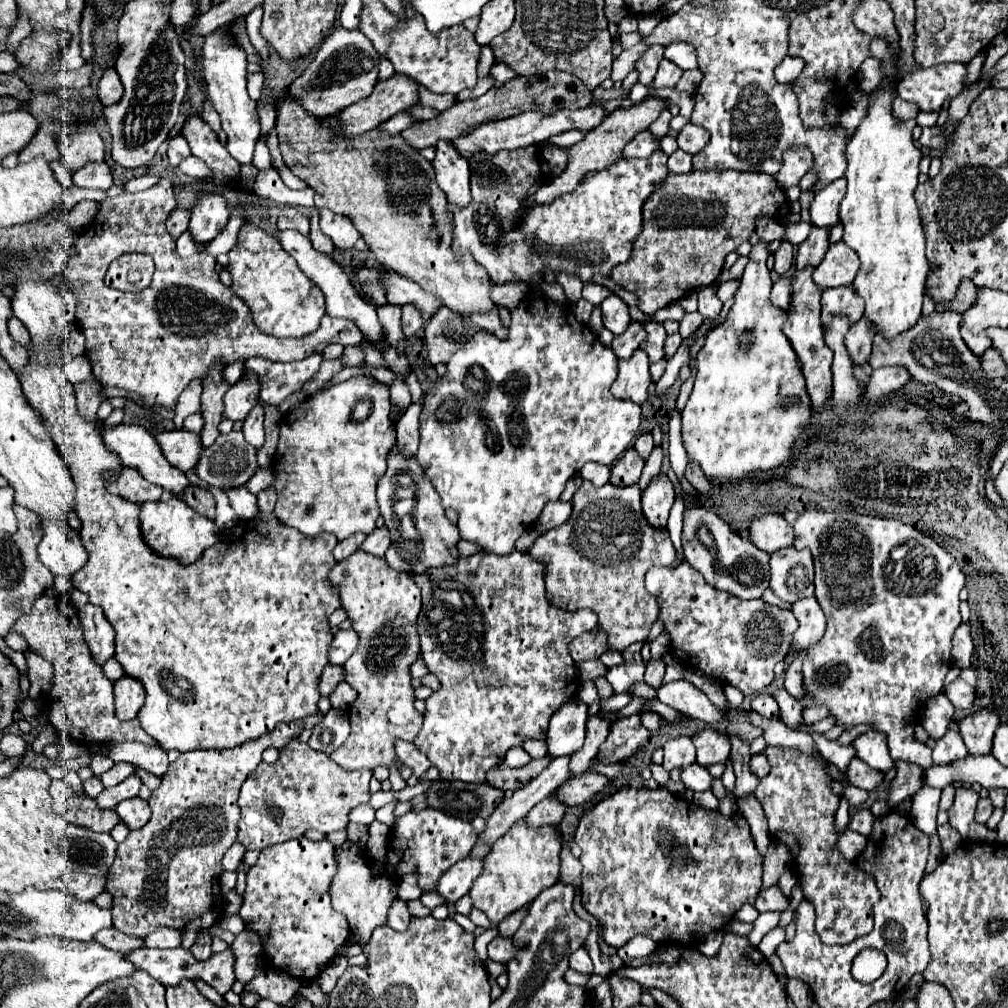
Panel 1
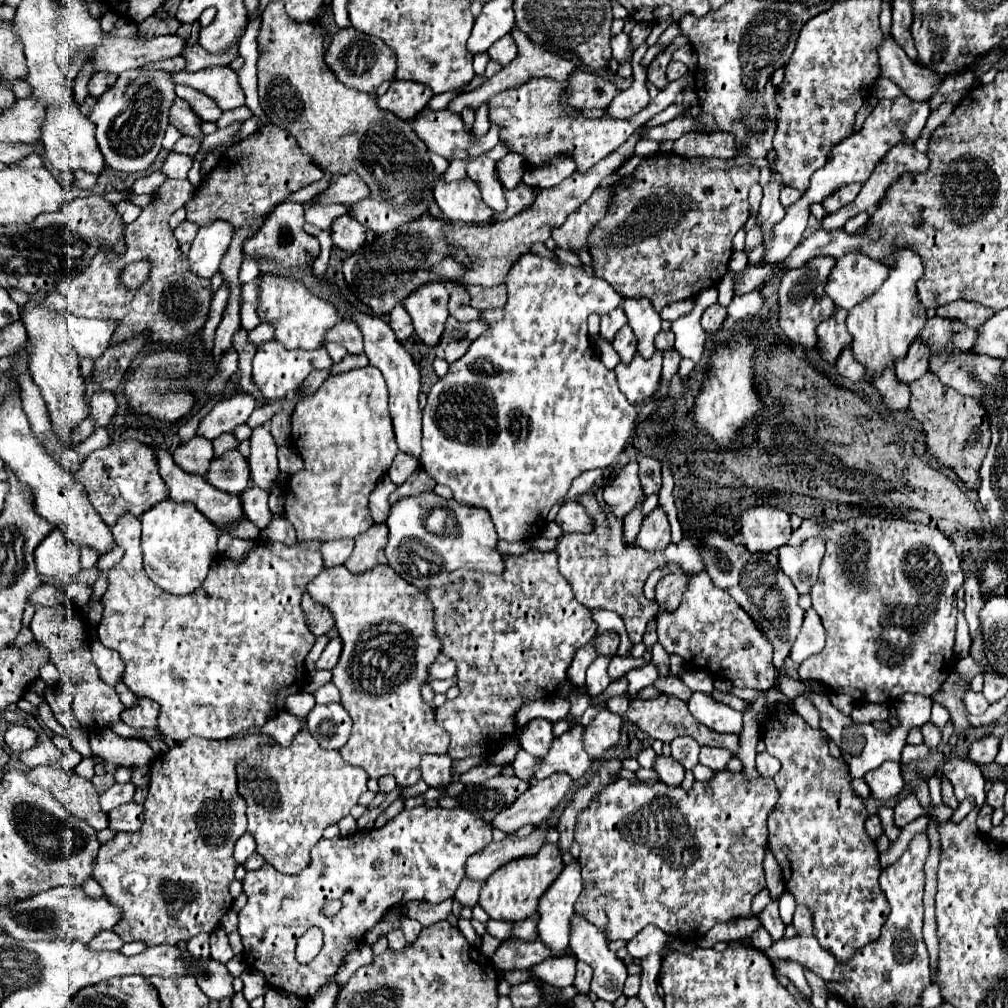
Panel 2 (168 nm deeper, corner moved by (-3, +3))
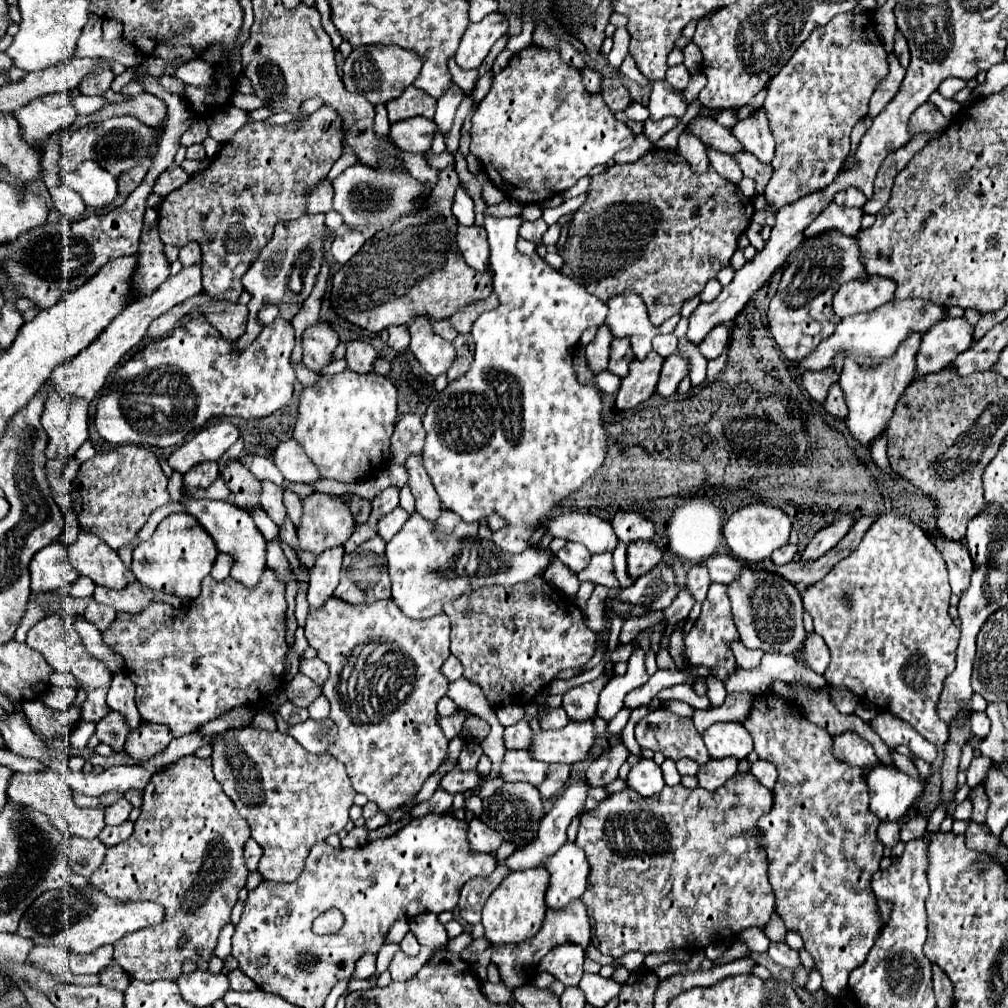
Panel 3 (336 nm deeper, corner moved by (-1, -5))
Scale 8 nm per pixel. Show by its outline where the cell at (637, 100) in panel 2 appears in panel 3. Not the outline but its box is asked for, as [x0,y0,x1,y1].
[627,102,649,122]

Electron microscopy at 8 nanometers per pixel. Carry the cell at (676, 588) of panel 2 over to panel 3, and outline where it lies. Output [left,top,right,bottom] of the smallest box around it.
[687,564,711,602]

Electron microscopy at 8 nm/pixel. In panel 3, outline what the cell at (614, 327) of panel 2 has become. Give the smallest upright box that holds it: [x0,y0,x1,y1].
[585,326,613,374]

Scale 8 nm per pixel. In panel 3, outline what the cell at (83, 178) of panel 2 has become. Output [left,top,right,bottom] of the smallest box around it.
[49,184,85,220]

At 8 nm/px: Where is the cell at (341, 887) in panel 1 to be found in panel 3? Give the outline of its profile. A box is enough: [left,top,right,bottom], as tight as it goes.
[389,948,433,982]

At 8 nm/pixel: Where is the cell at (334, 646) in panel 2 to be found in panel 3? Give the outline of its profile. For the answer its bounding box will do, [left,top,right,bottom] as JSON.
[299,658,329,684]

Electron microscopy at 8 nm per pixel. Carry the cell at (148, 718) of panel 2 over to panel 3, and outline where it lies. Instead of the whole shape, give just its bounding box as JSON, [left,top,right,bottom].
[125,722,173,760]

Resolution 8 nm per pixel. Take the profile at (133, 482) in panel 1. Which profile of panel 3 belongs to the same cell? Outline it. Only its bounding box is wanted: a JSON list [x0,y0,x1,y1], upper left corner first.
[71,446,169,550]

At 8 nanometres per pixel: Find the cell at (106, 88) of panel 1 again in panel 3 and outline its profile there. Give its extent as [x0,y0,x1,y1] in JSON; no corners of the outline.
[79,70,113,94]

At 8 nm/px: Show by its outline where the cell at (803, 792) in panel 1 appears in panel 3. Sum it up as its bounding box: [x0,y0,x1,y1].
[743,692,883,996]

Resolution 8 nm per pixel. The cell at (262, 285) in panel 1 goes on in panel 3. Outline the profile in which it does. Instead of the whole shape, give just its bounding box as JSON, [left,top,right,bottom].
[303,324,339,372]

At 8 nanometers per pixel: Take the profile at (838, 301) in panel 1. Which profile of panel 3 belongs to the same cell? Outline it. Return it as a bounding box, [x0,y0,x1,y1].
[801,368,841,404]

